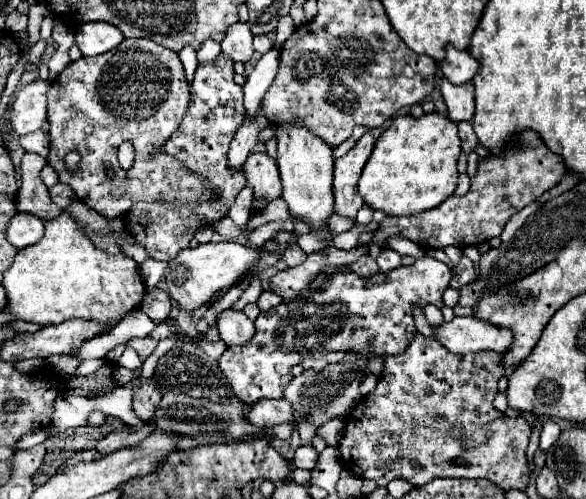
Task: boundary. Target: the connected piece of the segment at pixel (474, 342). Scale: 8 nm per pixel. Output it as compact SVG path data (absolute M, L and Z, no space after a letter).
M454 317L450 323L442 323L434 329L434 337L450 353L472 353L472 351L506 351L512 343L512 333L508 329L490 325L476 317Z

